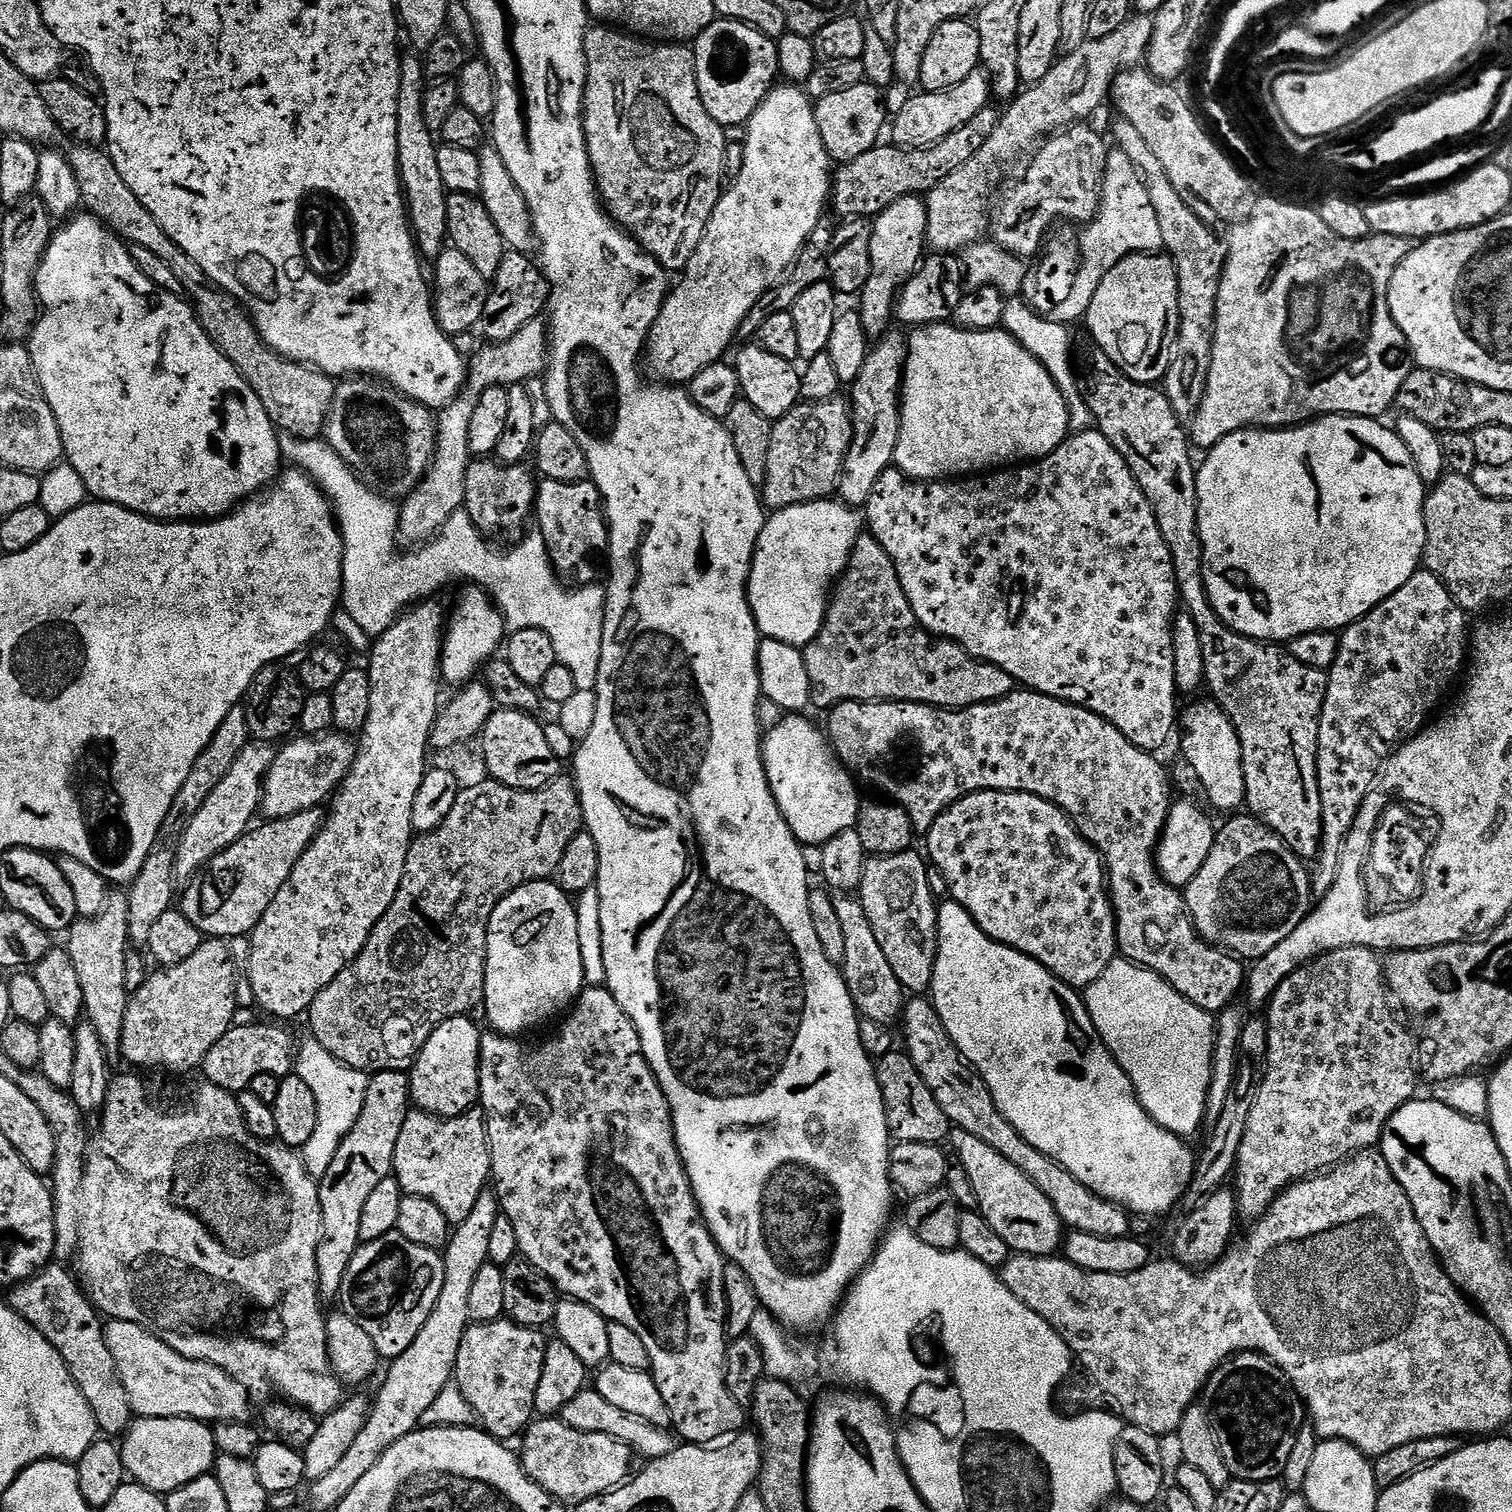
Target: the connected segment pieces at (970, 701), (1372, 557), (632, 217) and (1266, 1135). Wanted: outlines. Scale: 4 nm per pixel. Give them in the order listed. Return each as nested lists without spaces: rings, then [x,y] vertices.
[[[861,534],[858,538],[856,549],[848,559],[848,567],[834,585],[822,630],[811,644],[804,645],[802,651],[806,674],[810,674],[812,683],[813,709],[831,710],[847,700],[901,700],[959,710],[1001,700],[1014,690],[1013,678],[1006,674],[1006,670],[985,660],[977,660],[960,644],[937,638],[920,625],[906,598],[906,590],[902,590],[902,582],[890,554],[886,554],[886,550],[882,550],[882,546],[870,534]]]
[[[1324,414],[1294,428],[1242,428],[1207,449],[1205,456],[1208,457],[1205,458],[1204,465],[1199,465],[1196,473],[1202,566],[1210,602],[1227,628],[1261,642],[1287,642],[1311,632],[1336,632],[1370,614],[1370,610],[1374,610],[1382,601],[1390,598],[1390,594],[1402,590],[1402,586],[1410,582],[1424,559],[1426,486],[1414,466],[1410,450],[1406,450],[1406,442],[1402,442],[1400,435],[1389,425],[1387,428],[1380,423],[1384,422],[1370,416]]]
[[[592,26],[584,39],[584,53],[588,63],[588,81],[584,87],[584,137],[592,163],[592,174],[596,177],[596,190],[600,193],[608,215],[625,232],[632,235],[669,273],[683,273],[690,258],[694,258],[694,250],[698,250],[698,242],[702,242],[702,234],[706,234],[706,226],[714,214],[714,206],[719,202],[725,187],[724,163],[730,143],[729,137],[724,137],[725,129],[718,122],[714,122],[714,118],[710,118],[700,97],[693,49],[680,42],[645,42],[612,26]]]
[[[1339,948],[1327,952],[1324,956],[1317,956],[1315,960],[1304,964],[1278,990],[1266,1005],[1266,1023],[1268,1026],[1268,1062],[1264,1066],[1262,1086],[1258,1090],[1258,1098],[1254,1098],[1254,1106],[1250,1110],[1250,1119],[1246,1122],[1246,1134],[1242,1134],[1242,1146],[1238,1146],[1238,1162],[1234,1173],[1234,1191],[1236,1193],[1236,1207],[1239,1215],[1255,1222],[1275,1202],[1277,1196],[1286,1188],[1301,1180],[1313,1177],[1340,1164],[1341,1161],[1353,1157],[1356,1153],[1375,1149],[1384,1135],[1384,1127],[1388,1119],[1409,1100],[1417,1095],[1416,1076],[1418,1080],[1418,1064],[1412,1061],[1412,1044],[1404,1033],[1402,1025],[1396,1021],[1392,1013],[1393,1001],[1390,999],[1390,989],[1384,979],[1384,965],[1381,957],[1370,948]]]

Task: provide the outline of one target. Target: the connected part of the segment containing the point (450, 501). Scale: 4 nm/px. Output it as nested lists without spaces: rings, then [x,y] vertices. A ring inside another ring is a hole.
[[[543,319],[526,322],[514,338],[489,343],[466,368],[466,387],[447,408],[439,409],[436,422],[436,452],[424,481],[399,505],[400,526],[398,536],[408,546],[420,546],[431,541],[450,522],[454,513],[464,507],[466,470],[474,457],[470,450],[470,414],[487,388],[524,384],[531,376],[539,377],[545,371],[550,351],[550,332]]]

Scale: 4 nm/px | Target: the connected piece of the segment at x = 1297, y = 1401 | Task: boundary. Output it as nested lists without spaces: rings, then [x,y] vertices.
[[[1258,1352],[1233,1355],[1231,1360],[1225,1360],[1213,1372],[1204,1385],[1202,1403],[1210,1414],[1210,1422],[1218,1438],[1218,1450],[1222,1450],[1222,1458],[1226,1458],[1226,1466],[1232,1477],[1237,1480],[1262,1482],[1277,1479],[1283,1473],[1286,1458],[1290,1458],[1290,1450],[1294,1450],[1296,1435],[1300,1433],[1300,1425],[1306,1412],[1300,1397],[1296,1395],[1285,1378],[1284,1371],[1277,1364],[1273,1364]]]

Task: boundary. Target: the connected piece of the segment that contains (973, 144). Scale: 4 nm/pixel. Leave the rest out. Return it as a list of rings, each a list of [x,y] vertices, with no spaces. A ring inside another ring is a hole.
[[[989,106],[978,110],[966,126],[958,126],[954,134],[942,138],[929,148],[905,148],[903,146],[877,146],[871,148],[862,158],[854,158],[849,164],[841,164],[835,169],[830,193],[830,204],[840,218],[875,218],[882,210],[894,206],[898,198],[907,196],[923,197],[931,192],[942,178],[950,178],[954,170],[966,166],[982,145],[990,139],[990,134],[998,126],[1002,112],[998,107]]]

